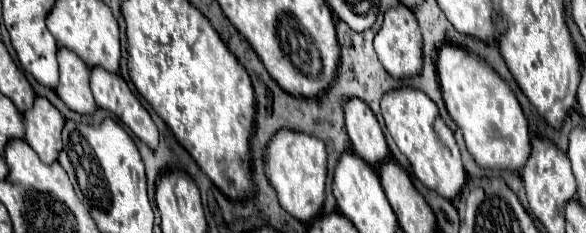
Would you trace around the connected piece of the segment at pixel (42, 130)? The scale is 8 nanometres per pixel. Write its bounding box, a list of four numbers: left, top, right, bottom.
[24,96,64,164]

